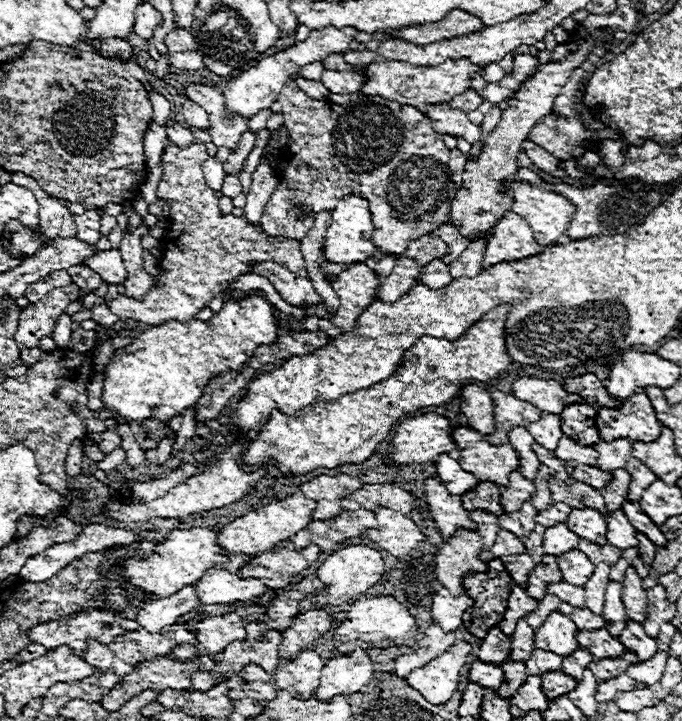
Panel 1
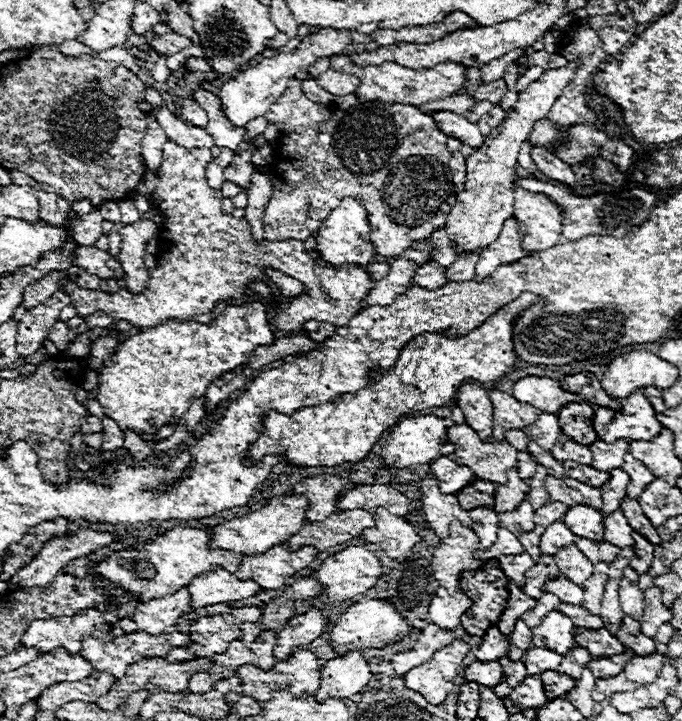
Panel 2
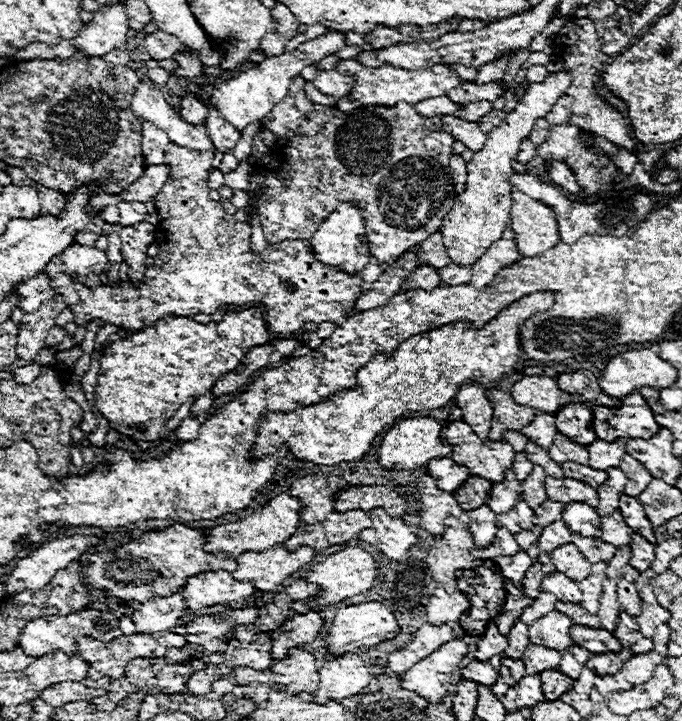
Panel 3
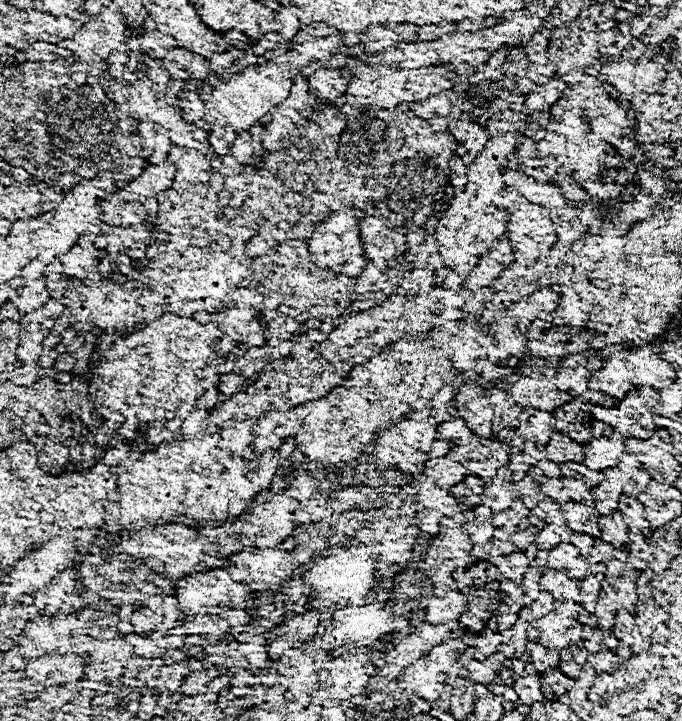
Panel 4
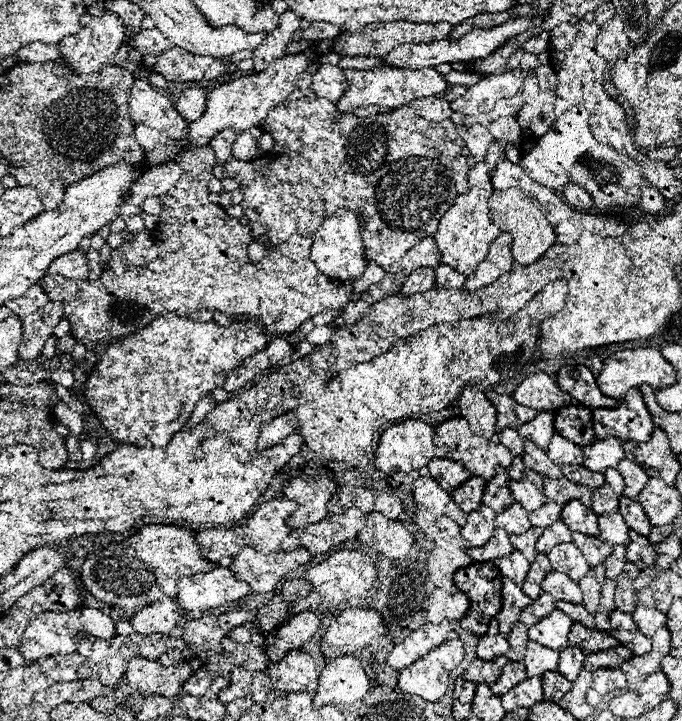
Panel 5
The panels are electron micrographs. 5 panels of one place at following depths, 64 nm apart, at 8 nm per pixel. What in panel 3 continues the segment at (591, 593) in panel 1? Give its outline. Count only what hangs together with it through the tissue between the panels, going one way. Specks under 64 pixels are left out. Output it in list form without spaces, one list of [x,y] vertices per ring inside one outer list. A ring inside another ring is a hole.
[[[598,562],[592,566],[592,572],[586,580],[578,582],[580,590],[582,590],[582,606],[590,612],[596,614],[598,612],[598,600],[602,594],[602,580],[606,578],[606,562]]]

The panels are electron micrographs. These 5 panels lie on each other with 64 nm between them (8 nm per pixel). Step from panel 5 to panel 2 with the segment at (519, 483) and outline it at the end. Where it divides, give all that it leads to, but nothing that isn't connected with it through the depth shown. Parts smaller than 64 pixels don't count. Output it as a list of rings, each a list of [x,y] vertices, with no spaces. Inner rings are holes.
[[[538,466],[534,476],[526,480],[526,484],[530,486],[530,492],[526,494],[526,500],[532,504],[534,510],[538,510],[542,504],[548,502],[548,492],[546,492],[544,478],[546,478],[546,470],[544,470],[544,466]]]

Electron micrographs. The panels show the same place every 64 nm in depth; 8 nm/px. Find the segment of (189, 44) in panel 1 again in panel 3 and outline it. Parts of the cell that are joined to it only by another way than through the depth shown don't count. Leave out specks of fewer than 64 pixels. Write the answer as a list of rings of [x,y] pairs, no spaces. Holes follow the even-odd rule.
[[[156,30],[144,38],[144,48],[152,60],[166,60],[166,58],[172,58],[174,52],[184,50],[184,44],[176,36]]]

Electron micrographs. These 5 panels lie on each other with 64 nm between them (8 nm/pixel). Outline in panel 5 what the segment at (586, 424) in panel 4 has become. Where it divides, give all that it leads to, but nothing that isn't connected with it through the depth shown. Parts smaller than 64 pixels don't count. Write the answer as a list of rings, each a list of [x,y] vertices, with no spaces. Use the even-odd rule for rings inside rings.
[[[570,406],[558,408],[552,416],[554,432],[566,436],[566,440],[578,446],[590,446],[596,442],[596,436],[592,432],[592,410],[584,406]]]

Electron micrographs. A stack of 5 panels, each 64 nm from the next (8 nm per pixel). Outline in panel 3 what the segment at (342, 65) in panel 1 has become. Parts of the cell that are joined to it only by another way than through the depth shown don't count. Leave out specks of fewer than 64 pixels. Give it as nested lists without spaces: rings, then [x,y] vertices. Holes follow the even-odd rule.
[[[342,60],[336,66],[338,72],[352,76],[354,78],[354,88],[348,94],[348,100],[356,100],[360,104],[372,104],[372,106],[394,106],[398,102],[408,102],[408,104],[416,104],[424,98],[434,98],[434,96],[442,96],[448,90],[456,88],[460,84],[460,78],[454,70],[450,70],[450,66],[446,64],[436,64],[430,68],[420,68],[420,70],[404,70],[404,68],[394,68],[390,64],[382,64],[378,68],[368,68],[362,66],[356,60]]]

